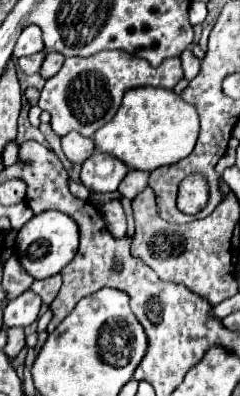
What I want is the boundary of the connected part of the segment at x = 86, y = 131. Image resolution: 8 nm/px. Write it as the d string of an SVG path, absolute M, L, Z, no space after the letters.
M101 51L87 59L67 57L61 71L45 83L39 107L51 113L51 127L57 135L63 137L69 131L77 131L83 137L91 137L99 127L113 119L127 89L145 85L173 89L181 77L183 69L177 57L163 61L159 67L151 67L147 61L127 51Z

